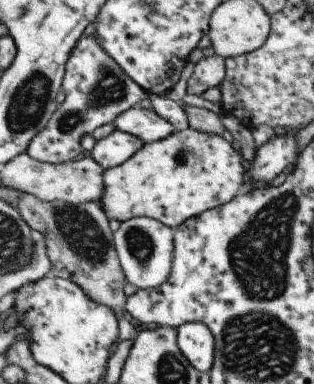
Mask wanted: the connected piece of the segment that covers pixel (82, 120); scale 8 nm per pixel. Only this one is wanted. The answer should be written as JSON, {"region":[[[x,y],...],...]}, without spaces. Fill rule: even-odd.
{"region":[[[95,33],[82,37],[69,58],[62,91],[65,99],[45,129],[37,134],[27,153],[35,159],[52,164],[64,164],[85,152],[81,149],[81,139],[91,135],[101,126],[112,124],[118,115],[149,99],[150,94],[143,89],[122,67],[104,50]]]}

